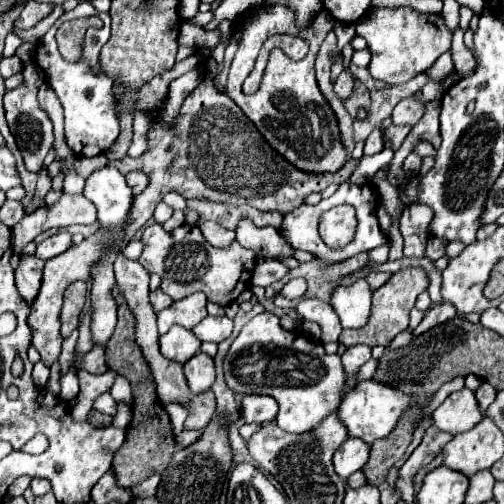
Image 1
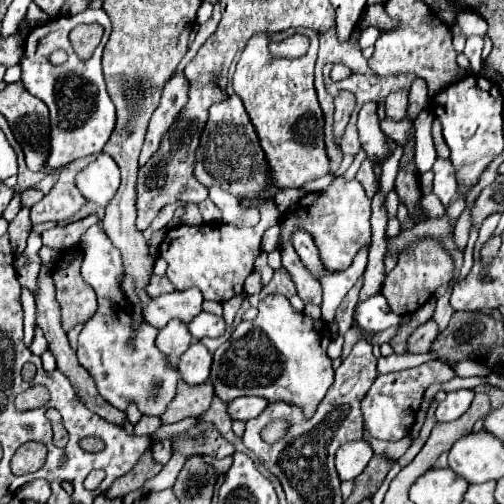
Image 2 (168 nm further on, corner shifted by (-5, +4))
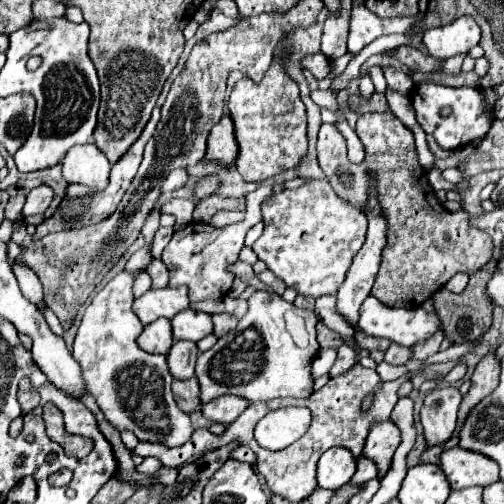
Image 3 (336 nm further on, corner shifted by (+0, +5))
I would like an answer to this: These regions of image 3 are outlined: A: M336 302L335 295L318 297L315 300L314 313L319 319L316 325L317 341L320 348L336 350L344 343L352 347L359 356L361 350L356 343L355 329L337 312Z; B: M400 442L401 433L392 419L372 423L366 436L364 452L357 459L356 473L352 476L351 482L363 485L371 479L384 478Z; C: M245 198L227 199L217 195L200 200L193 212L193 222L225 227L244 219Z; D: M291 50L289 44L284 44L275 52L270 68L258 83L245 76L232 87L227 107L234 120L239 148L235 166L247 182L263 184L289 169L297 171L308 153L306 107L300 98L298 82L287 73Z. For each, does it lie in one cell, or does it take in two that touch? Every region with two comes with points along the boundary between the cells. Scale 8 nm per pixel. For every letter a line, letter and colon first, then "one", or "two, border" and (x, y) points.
A: two, border (319, 321), (323, 321), (335, 330), (343, 342)
B: two, border (363, 454), (376, 463), (377, 478)
C: two, border (242, 210), (220, 209), (209, 219), (209, 222)
D: one

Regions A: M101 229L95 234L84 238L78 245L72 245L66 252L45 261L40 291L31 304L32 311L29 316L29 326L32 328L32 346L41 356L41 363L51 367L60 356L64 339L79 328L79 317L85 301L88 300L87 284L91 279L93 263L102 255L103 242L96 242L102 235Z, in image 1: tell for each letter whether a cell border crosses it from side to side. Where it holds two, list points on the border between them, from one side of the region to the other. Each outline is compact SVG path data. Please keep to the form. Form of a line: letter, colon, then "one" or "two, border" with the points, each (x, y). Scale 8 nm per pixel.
A: two, border (85, 281), (73, 281), (63, 291), (59, 314), (59, 331), (64, 338)

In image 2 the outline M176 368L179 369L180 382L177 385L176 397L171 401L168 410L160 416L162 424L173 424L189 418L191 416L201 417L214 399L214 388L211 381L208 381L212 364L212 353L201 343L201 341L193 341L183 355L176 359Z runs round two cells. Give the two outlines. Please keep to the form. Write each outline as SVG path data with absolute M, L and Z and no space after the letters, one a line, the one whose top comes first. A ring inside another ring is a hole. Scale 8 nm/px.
M193 341L185 353L174 362L176 368L179 369L180 380L186 384L196 385L208 382L212 353L201 341Z
M180 380L176 397L171 401L168 410L160 416L162 424L173 424L191 416L201 417L214 399L214 388L211 381L190 385Z

